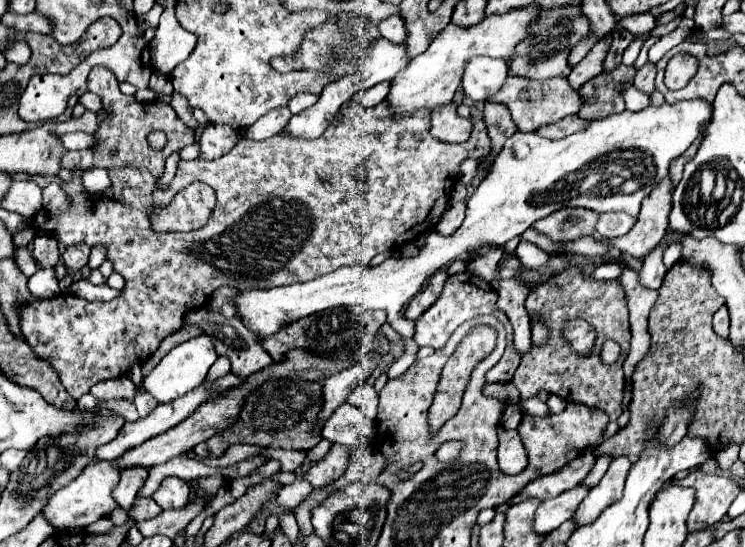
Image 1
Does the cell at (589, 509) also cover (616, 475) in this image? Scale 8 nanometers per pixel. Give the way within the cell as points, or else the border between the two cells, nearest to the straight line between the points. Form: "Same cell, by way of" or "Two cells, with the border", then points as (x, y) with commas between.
Same cell, by way of (605, 492)

